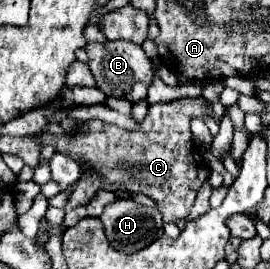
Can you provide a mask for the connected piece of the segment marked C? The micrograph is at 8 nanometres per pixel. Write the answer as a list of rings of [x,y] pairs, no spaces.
[[[204,98],[152,104],[139,130],[122,130],[102,120],[88,120],[78,136],[50,136],[48,132],[42,132],[38,138],[42,144],[52,144],[58,152],[72,156],[82,166],[90,162],[98,168],[104,174],[102,180],[94,182],[98,190],[144,192],[160,204],[164,222],[176,222],[178,218],[188,216],[200,184],[210,174],[210,168],[202,158],[198,170],[198,152],[190,138],[190,114],[200,114],[200,106],[204,104]]]

